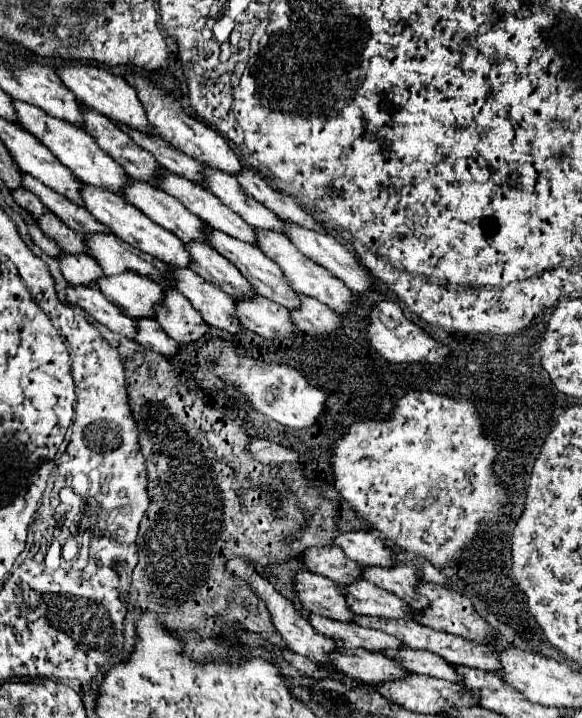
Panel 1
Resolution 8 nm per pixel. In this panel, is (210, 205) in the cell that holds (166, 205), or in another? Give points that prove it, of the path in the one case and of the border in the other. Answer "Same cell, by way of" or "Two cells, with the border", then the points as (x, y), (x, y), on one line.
Two cells, with the border (155, 185), (155, 187), (164, 190), (164, 192), (171, 194), (182, 202), (190, 212), (203, 219), (206, 226)

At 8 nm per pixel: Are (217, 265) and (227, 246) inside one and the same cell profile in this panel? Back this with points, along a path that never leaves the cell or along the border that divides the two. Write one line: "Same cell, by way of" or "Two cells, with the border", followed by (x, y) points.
Two cells, with the border (206, 241), (208, 246), (211, 246), (218, 254), (227, 258), (240, 270), (244, 278), (252, 285), (255, 293)

